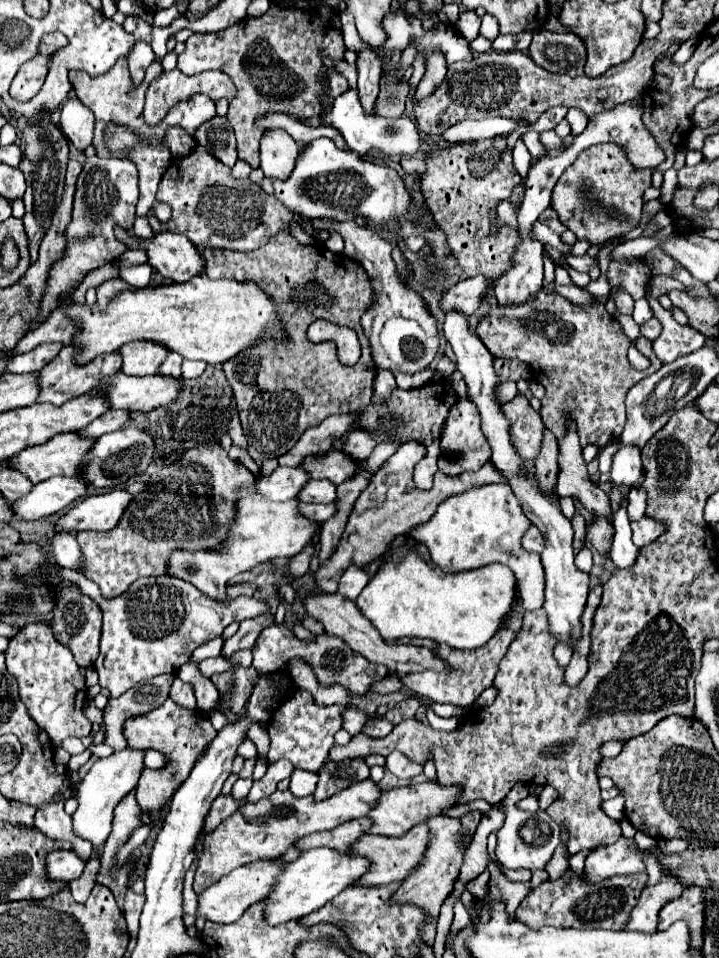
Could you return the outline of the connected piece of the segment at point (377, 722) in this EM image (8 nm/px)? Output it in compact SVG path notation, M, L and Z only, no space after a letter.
M373 718L369 720L369 724L365 724L363 734L369 734L373 738L383 738L393 730L393 722L389 722L387 718Z

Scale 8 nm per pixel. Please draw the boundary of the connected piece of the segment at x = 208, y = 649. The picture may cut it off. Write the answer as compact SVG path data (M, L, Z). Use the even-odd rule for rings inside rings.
M217 636L217 638L213 638L213 640L209 640L207 644L201 644L195 652L193 652L193 658L191 660L197 660L197 662L201 662L201 660L205 660L205 658L215 658L215 656L219 656L221 654L221 648L223 648L223 638L221 636Z

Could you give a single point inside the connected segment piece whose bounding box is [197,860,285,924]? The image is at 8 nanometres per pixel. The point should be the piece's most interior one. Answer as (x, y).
(225, 901)

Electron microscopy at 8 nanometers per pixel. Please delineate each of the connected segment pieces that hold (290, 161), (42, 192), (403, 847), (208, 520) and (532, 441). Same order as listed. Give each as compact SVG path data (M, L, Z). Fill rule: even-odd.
M269 130L261 138L261 170L271 180L287 180L299 152L299 144L287 132Z
M49 120L27 126L23 130L19 146L21 146L21 154L23 154L19 170L23 172L25 182L27 182L27 192L23 196L23 202L25 202L23 226L25 226L25 234L29 238L29 258L33 264L33 262L37 262L41 236L45 234L45 228L49 228L49 216L53 216L53 208L57 208L57 204L63 196L63 180L65 180L65 170L67 170L69 146L67 146L63 132L59 132L59 128Z
M417 824L413 826L407 834L399 836L399 838L387 838L387 836L361 836L361 840L357 840L355 844L351 844L351 854L353 856L363 856L369 860L369 868L363 876L359 876L359 880L355 880L353 884L359 886L367 886L367 888L377 888L383 884L391 884L391 882L401 882L409 872L413 872L413 868L421 862L421 854L427 848L429 842L429 830L425 828L425 824Z
M207 442L185 450L179 456L175 468L165 468L165 476L153 480L153 484L149 484L147 490L139 494L139 502L131 502L125 508L119 524L113 530L77 532L77 542L81 544L85 556L85 576L101 588L103 596L119 596L121 592L125 592L125 588L129 588L129 584L133 584L133 580L141 576L165 574L165 564L171 550L201 550L221 544L221 540L225 540L229 520L233 520L235 498L251 494L235 492L235 488L241 484L253 484L253 480L255 476L243 464L231 460L219 442Z
M517 396L513 402L503 404L505 416L511 420L511 436L517 450L525 460L535 460L543 442L543 420L539 412L529 406L529 400Z

